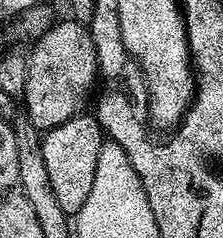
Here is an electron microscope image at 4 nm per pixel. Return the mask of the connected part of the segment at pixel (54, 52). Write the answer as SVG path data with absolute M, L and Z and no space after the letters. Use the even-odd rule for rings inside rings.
M67 18L61 22L53 23L42 38L38 38L32 45L32 53L26 56L28 73L26 74L26 86L22 103L28 107L28 116L32 124L39 130L56 128L63 120L69 120L81 115L88 104L88 95L92 87L98 84L98 69L96 66L96 51L92 36L88 33L87 27L82 26L81 21L75 18ZM60 68L64 77L55 80L52 76L40 75L44 71L52 72Z

